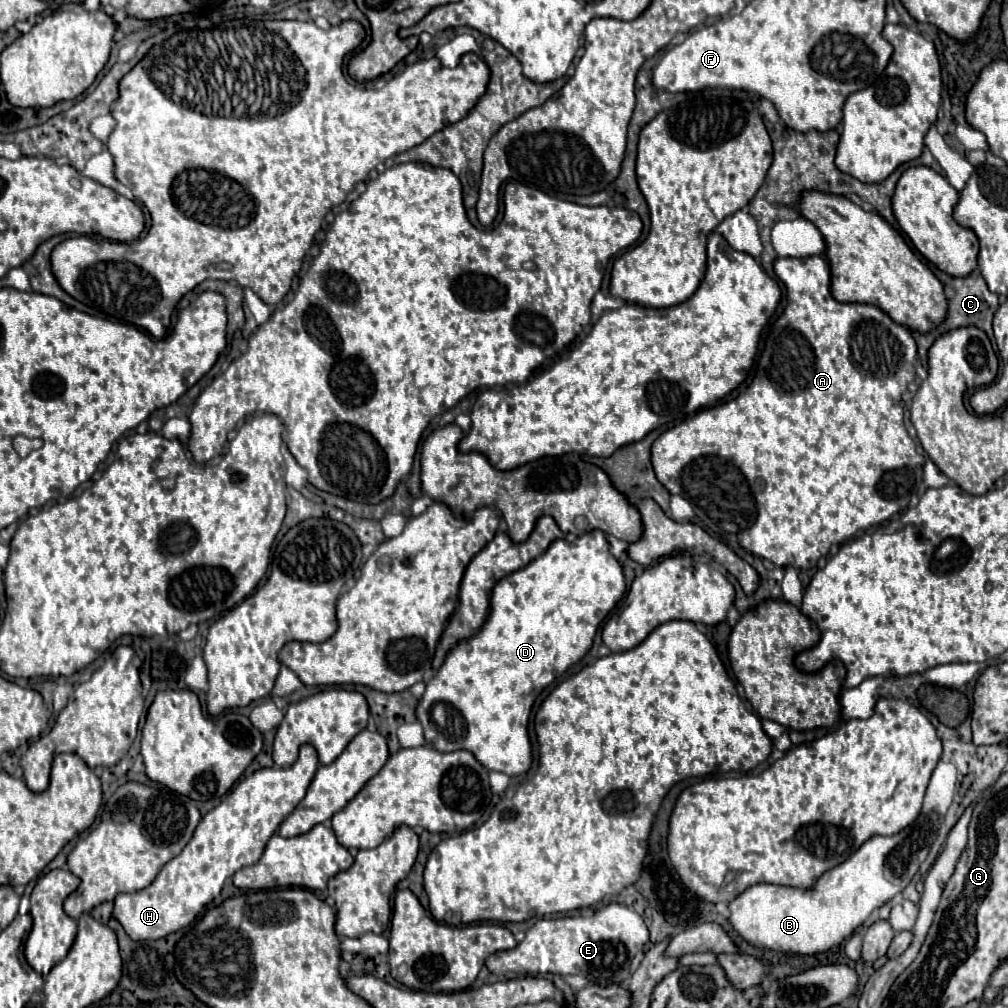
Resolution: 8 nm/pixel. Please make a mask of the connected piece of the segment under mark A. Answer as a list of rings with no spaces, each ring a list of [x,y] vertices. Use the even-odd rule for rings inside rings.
[[[820,257],[806,259],[776,259],[774,273],[786,287],[786,311],[772,323],[772,327],[764,333],[762,351],[756,361],[754,377],[750,385],[732,401],[720,403],[716,407],[702,409],[682,421],[680,425],[664,431],[652,443],[652,467],[658,481],[674,495],[684,497],[694,505],[696,515],[708,527],[708,533],[724,543],[734,543],[734,539],[762,559],[770,559],[778,567],[796,567],[796,569],[812,569],[818,561],[830,551],[832,545],[844,543],[854,537],[856,531],[866,529],[870,525],[882,523],[890,519],[900,509],[908,507],[912,497],[920,491],[924,493],[922,483],[922,467],[924,457],[916,453],[916,445],[910,439],[904,427],[904,409],[902,409],[902,393],[908,389],[908,383],[914,381],[914,359],[916,359],[916,341],[910,331],[898,323],[894,323],[882,309],[866,303],[838,303],[830,295],[830,269],[828,263]]]

